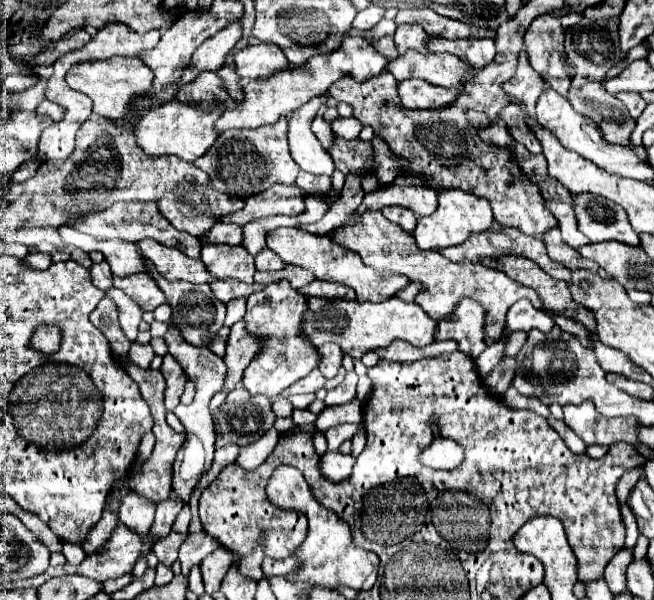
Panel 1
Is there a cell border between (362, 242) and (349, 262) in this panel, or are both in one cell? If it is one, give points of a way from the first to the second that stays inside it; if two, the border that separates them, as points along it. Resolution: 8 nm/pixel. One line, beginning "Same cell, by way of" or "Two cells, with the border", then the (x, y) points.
Two cells, with the border (327, 236), (336, 244), (358, 253), (365, 265), (380, 270), (380, 272), (403, 274), (409, 278), (410, 282)

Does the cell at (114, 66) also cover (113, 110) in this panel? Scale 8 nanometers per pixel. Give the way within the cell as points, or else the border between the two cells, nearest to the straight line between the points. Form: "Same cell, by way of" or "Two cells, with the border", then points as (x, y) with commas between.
Same cell, by way of (112, 109)

